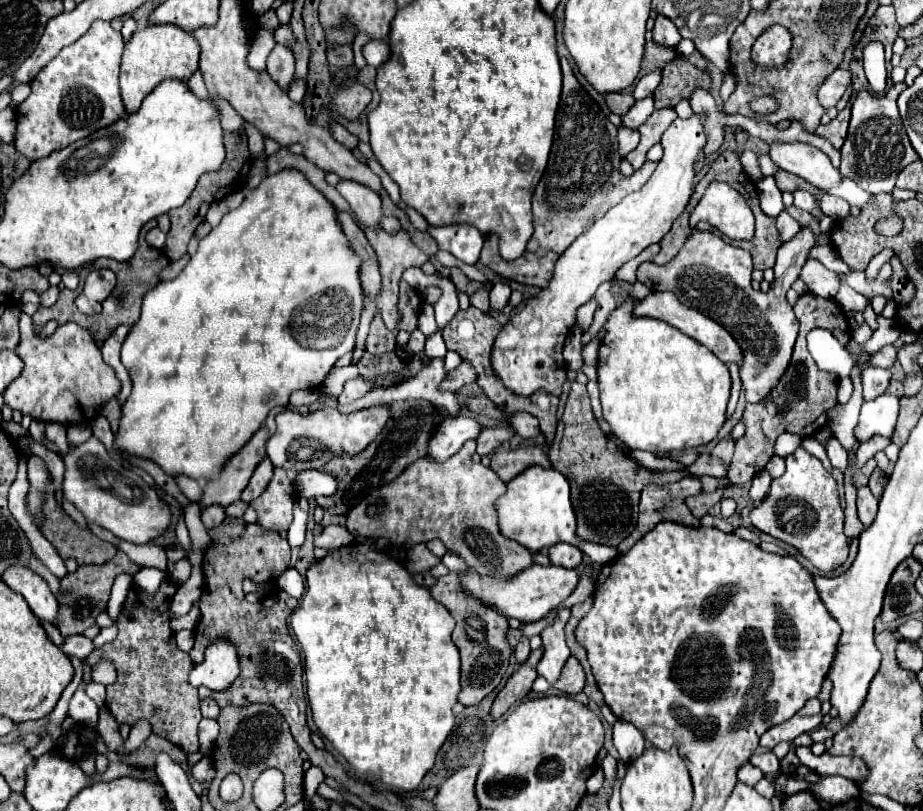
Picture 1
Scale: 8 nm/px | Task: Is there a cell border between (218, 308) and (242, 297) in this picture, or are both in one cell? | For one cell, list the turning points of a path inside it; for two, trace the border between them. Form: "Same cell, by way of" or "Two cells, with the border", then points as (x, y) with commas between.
Same cell, by way of (229, 300)

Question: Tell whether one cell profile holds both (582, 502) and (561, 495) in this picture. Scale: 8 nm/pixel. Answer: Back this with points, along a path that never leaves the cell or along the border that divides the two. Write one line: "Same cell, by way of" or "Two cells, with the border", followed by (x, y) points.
Two cells, with the border (552, 468), (563, 473), (569, 480), (571, 501), (575, 510), (579, 537), (587, 541), (594, 541), (618, 548)

